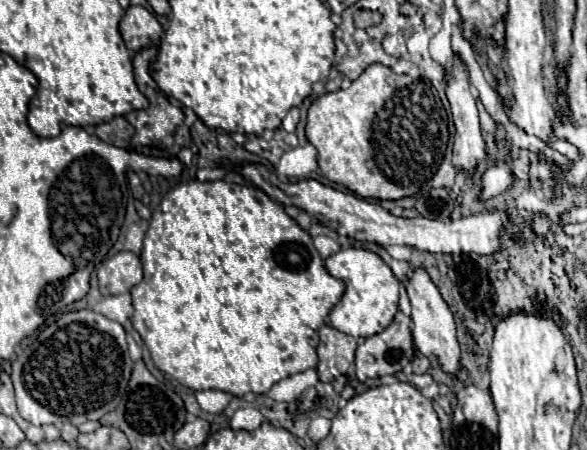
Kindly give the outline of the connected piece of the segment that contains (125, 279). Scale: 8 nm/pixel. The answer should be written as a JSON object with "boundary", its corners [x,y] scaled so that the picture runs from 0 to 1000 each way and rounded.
{"boundary":[[[206,558],[189,576],[175,580],[165,598],[169,647],[175,656],[206,656],[216,651],[227,633],[244,620],[240,580],[223,558]]]}

